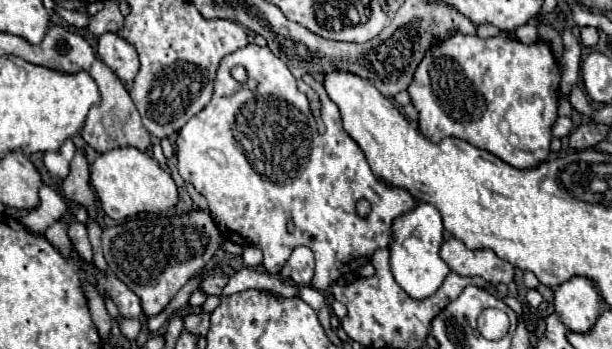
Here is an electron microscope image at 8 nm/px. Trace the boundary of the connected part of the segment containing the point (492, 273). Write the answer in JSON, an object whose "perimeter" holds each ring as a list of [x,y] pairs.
{"perimeter":[[[451,237],[443,243],[439,251],[441,259],[449,265],[449,269],[461,277],[473,277],[479,275],[485,281],[491,281],[495,285],[499,283],[511,283],[515,269],[505,259],[499,259],[493,251],[471,251],[467,249],[459,239]]]}

